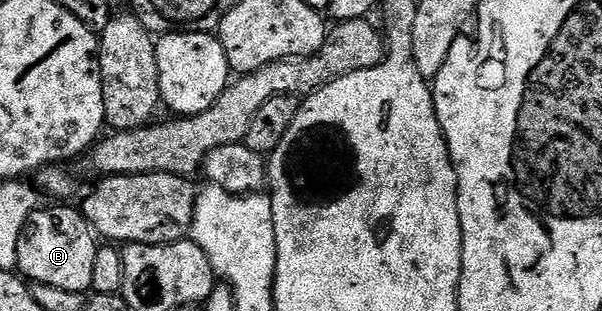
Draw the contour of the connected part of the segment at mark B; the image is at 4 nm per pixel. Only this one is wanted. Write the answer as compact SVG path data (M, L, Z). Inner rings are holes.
M45 208L34 211L33 215L29 217L29 223L26 224L23 234L19 238L19 246L17 247L17 267L16 271L20 273L26 281L33 284L46 284L47 286L59 286L62 290L75 290L76 292L88 293L91 289L91 274L95 267L95 254L99 247L98 237L95 235L92 228L89 227L89 221L85 219L84 211L73 208Z

